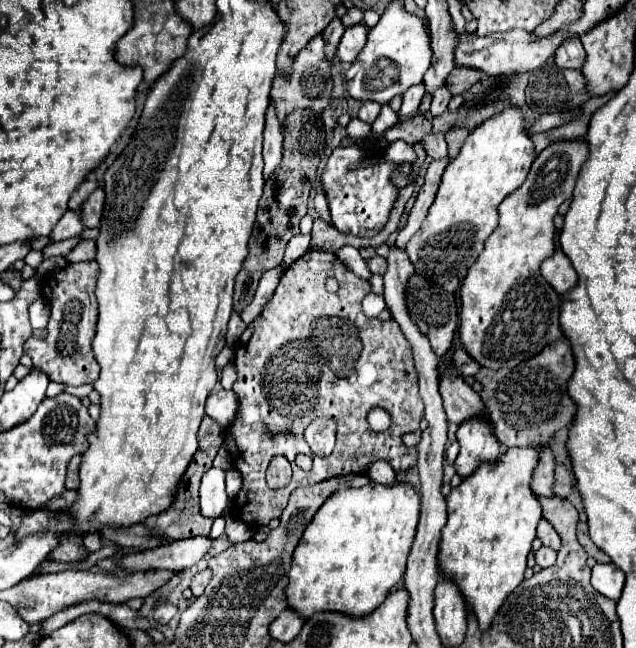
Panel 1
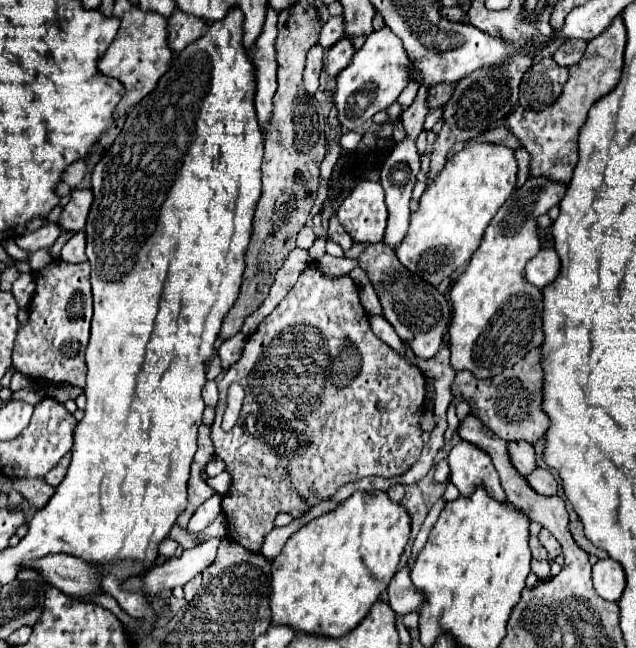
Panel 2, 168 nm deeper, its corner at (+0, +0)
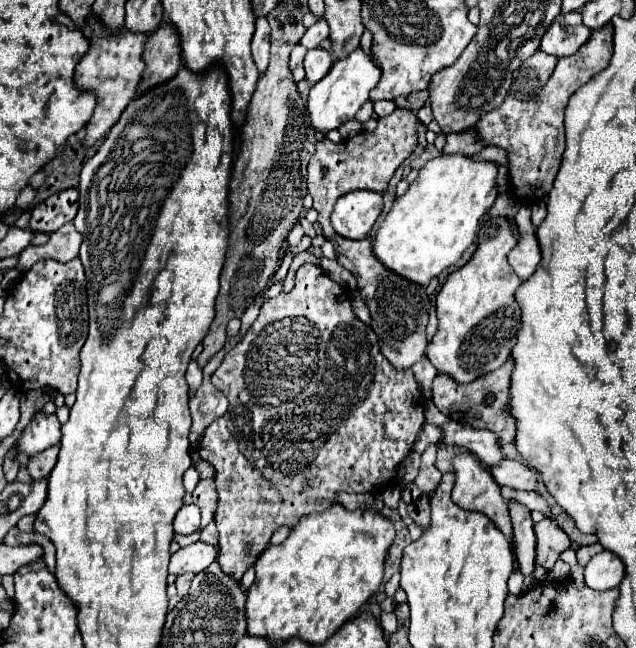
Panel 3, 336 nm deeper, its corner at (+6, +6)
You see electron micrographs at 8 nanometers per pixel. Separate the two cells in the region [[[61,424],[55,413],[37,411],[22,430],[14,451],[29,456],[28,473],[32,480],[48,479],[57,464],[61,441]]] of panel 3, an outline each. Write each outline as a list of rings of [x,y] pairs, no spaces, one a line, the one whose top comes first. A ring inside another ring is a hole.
[[[37,411],[22,430],[13,449],[32,459],[50,446],[60,445],[61,437],[61,424],[57,415]]]
[[[60,445],[50,446],[47,450],[40,452],[40,455],[29,460],[26,468],[32,480],[48,479],[53,467],[57,464],[59,450]]]

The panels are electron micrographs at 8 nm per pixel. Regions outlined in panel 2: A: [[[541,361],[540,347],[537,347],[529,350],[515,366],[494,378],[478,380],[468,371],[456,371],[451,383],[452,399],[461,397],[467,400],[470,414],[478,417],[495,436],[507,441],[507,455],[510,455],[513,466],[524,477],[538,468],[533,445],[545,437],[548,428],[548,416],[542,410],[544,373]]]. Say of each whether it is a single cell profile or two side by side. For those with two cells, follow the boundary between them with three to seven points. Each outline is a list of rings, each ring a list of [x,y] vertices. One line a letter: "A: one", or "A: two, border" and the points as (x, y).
A: two, border (507, 442), (522, 439), (532, 445)

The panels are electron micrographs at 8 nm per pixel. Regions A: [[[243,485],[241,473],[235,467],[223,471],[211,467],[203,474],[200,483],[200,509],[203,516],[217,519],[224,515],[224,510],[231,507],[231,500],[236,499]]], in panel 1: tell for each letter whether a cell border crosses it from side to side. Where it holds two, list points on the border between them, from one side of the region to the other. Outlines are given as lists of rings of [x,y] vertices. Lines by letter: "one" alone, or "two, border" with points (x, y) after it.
A: two, border (226, 471), (225, 490), (231, 499)

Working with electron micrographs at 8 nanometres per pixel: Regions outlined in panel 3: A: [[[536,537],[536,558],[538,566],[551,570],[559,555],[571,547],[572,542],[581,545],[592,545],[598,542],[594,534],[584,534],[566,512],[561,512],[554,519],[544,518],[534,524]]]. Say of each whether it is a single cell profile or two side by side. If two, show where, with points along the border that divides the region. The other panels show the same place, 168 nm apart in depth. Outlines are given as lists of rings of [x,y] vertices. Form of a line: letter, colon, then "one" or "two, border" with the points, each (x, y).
A: two, border (554, 519), (563, 531), (571, 542)

